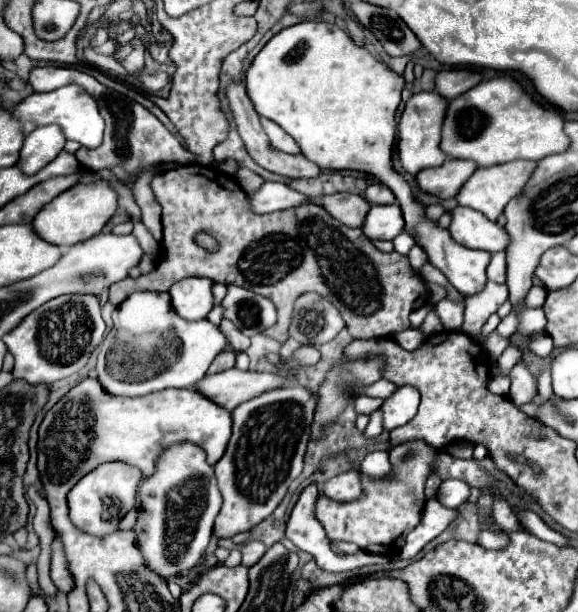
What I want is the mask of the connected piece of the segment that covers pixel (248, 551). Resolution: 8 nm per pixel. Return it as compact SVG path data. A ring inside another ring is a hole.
M250 539L250 541L244 543L244 547L240 551L242 551L242 565L252 567L266 553L266 545L262 541Z

